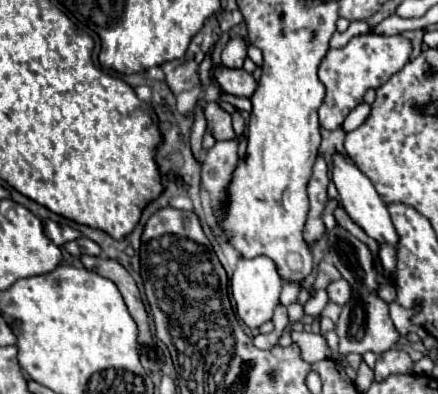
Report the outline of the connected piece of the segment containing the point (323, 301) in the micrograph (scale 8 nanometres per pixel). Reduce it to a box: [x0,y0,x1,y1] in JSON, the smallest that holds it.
[304,289,329,316]

